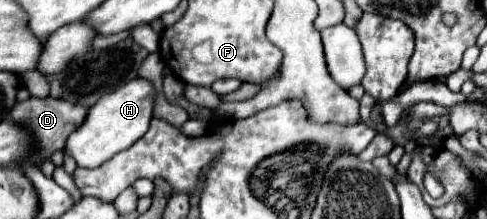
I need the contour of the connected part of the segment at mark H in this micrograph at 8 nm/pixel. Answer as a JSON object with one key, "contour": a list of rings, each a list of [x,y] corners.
{"contour":[[[134,78],[128,84],[116,88],[108,96],[102,96],[90,110],[84,122],[68,136],[64,152],[70,154],[80,168],[98,168],[114,154],[132,146],[138,138],[142,138],[152,120],[154,106],[154,88],[148,80]]]}

